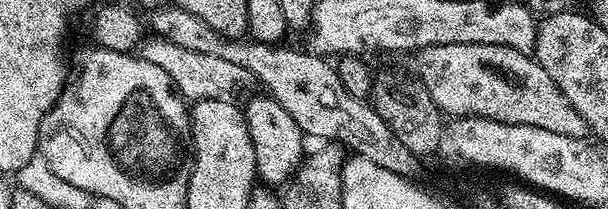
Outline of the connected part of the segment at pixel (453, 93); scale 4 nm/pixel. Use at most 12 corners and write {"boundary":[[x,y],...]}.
{"boundary":[[498,44],[412,52],[441,113],[575,140],[584,115],[527,52]]}

